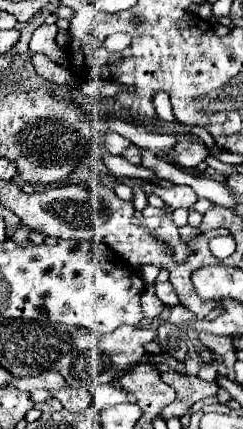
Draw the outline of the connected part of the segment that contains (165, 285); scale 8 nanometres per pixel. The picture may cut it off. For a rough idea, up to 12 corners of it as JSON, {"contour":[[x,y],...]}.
{"contour":[[169,280],[155,282],[155,294],[165,304],[179,304]]}

